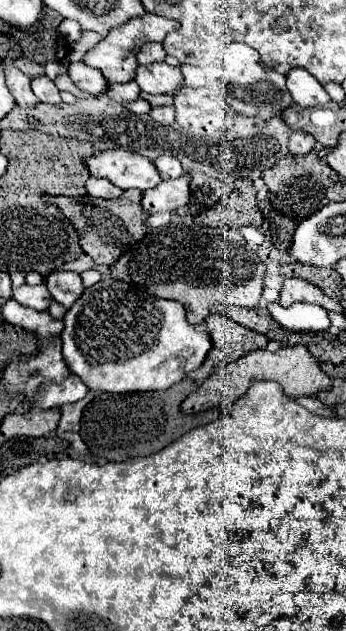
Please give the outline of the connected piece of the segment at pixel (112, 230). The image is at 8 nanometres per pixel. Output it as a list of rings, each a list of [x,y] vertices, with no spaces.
[[[136,189],[124,191],[118,199],[94,199],[90,195],[82,197],[64,197],[64,195],[46,195],[46,203],[56,205],[64,217],[78,229],[80,247],[86,255],[90,255],[100,265],[110,265],[118,255],[130,249],[136,241],[146,235],[144,219],[148,217],[142,213],[140,207],[142,193]]]

